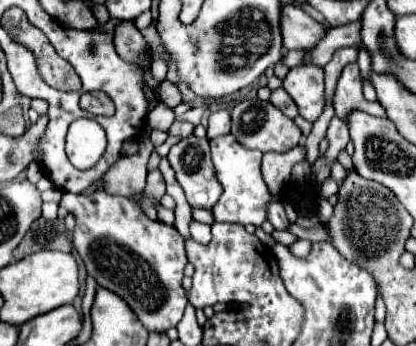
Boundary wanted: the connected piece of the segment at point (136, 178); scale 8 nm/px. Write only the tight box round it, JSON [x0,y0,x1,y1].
[102,137,154,195]

